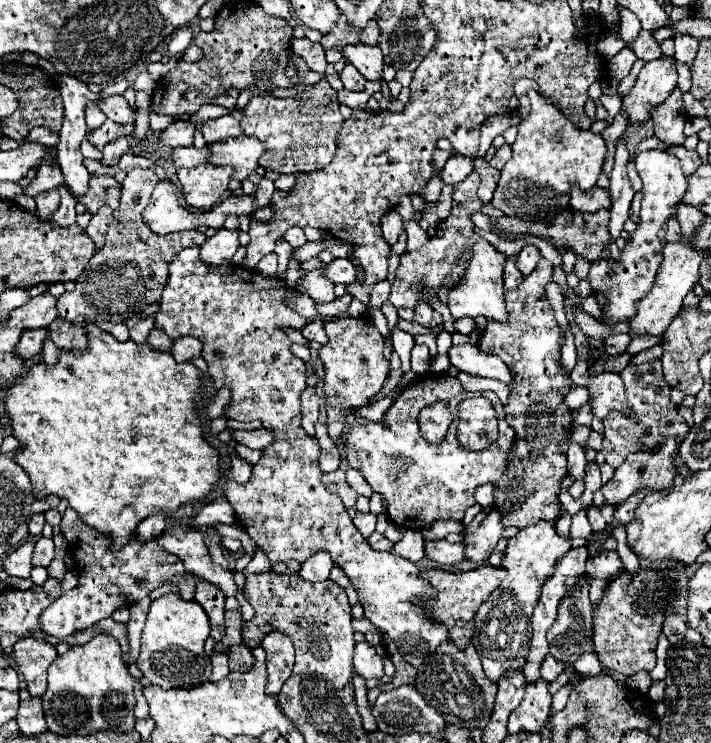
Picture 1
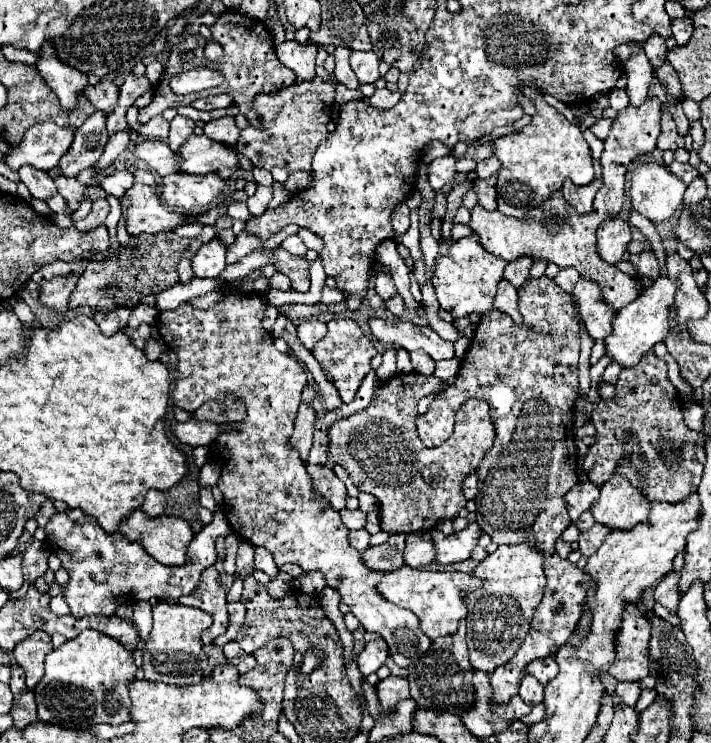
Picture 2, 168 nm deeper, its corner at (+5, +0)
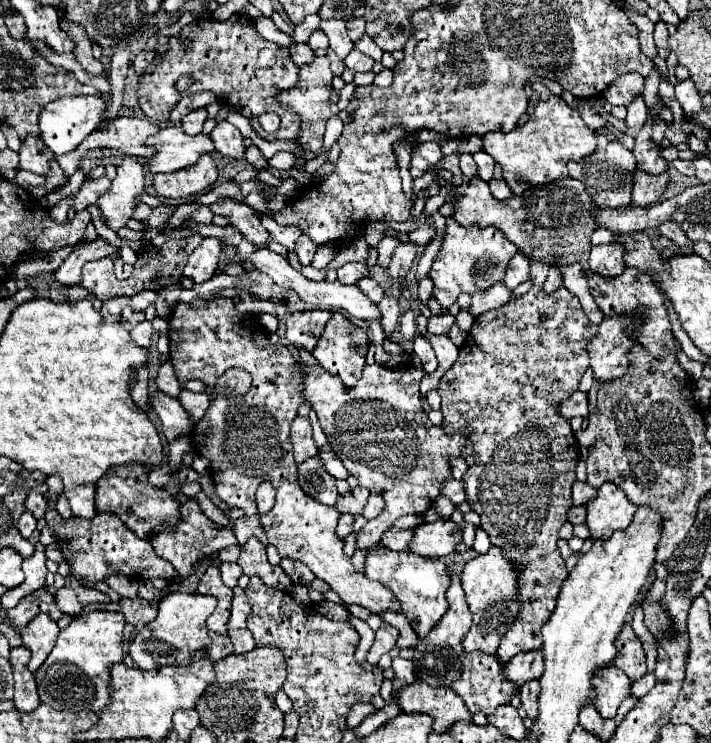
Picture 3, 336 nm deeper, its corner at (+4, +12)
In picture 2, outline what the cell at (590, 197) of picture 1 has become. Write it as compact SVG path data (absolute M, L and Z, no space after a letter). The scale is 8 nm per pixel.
M566 180L564 186L562 186L562 194L564 194L564 200L568 204L572 204L580 214L584 214L584 212L592 212L594 194L600 188L602 188L602 180L594 180L590 184L586 184L586 186L576 186L570 180Z

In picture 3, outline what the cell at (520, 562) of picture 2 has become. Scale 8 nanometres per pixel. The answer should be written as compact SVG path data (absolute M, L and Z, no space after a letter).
M491 546L491 550L487 554L477 556L465 564L465 568L461 572L461 582L463 582L469 610L473 614L471 630L465 634L465 640L461 640L461 646L465 652L481 650L485 654L495 654L505 628L519 614L517 570L513 568L513 564L507 558L503 558L501 548Z

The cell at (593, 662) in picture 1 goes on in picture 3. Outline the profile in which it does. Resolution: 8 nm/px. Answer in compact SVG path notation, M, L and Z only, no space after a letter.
M609 666L605 672L597 672L597 676L593 676L593 686L597 688L597 702L593 704L599 714L603 718L615 718L619 704L629 696L629 678L615 666Z

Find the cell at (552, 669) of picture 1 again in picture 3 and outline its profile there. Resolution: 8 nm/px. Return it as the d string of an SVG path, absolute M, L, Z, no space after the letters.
M541 650L519 652L517 656L513 656L513 660L509 660L509 664L503 664L503 668L505 668L505 676L509 676L509 680L513 680L513 684L523 686L525 682L541 676L543 654L541 654Z

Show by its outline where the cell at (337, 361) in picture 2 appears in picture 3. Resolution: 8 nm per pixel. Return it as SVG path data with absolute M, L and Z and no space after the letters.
M335 312L333 318L327 322L315 350L311 352L313 358L333 376L339 376L341 382L351 388L357 384L357 380L361 378L361 370L365 366L365 356L367 356L367 348L369 348L369 340L363 328L355 326L353 322L349 322L341 312Z

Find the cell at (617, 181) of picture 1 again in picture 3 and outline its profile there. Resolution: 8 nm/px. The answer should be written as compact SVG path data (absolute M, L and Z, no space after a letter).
M611 242L611 244L603 244L603 246L593 246L591 256L589 256L589 268L603 278L619 276L625 270L621 244Z

